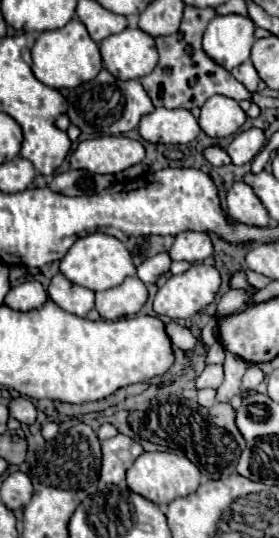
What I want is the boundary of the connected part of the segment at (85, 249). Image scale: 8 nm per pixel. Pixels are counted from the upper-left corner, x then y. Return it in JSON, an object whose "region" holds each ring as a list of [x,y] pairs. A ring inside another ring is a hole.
{"region":[[[90,234],[86,238],[80,238],[68,254],[60,262],[60,272],[74,284],[80,284],[84,288],[90,288],[92,292],[108,290],[118,284],[122,284],[128,276],[136,274],[136,268],[132,264],[132,256],[128,256],[126,246],[108,234]]]}

